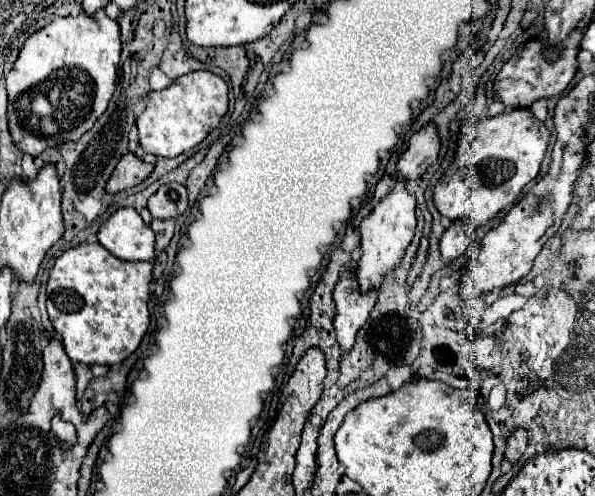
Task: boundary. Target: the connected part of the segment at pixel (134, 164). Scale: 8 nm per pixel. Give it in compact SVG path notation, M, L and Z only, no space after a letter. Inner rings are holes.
M127 153L121 157L121 161L117 163L113 175L107 181L105 191L107 193L117 193L117 191L125 191L131 189L135 185L139 185L143 179L147 179L147 175L153 171L155 165L145 163L141 159L137 159L133 153Z

